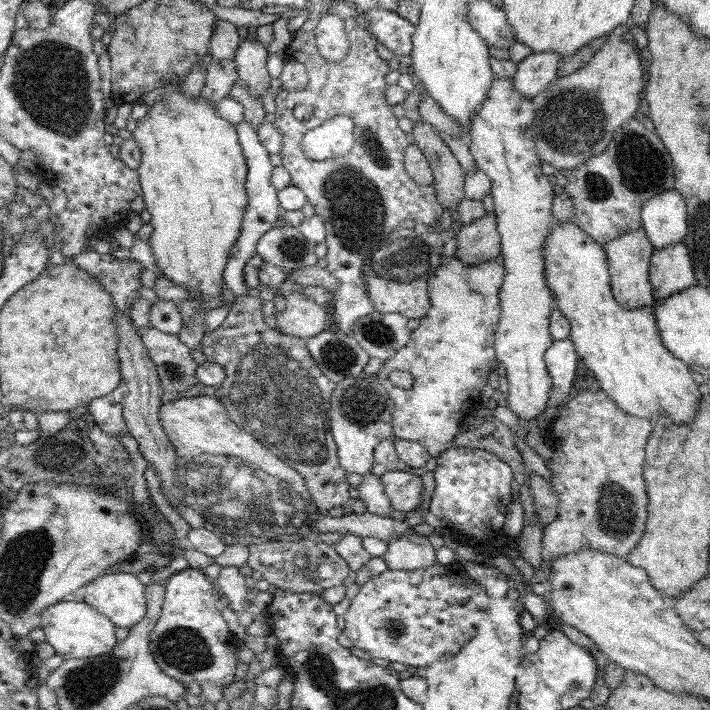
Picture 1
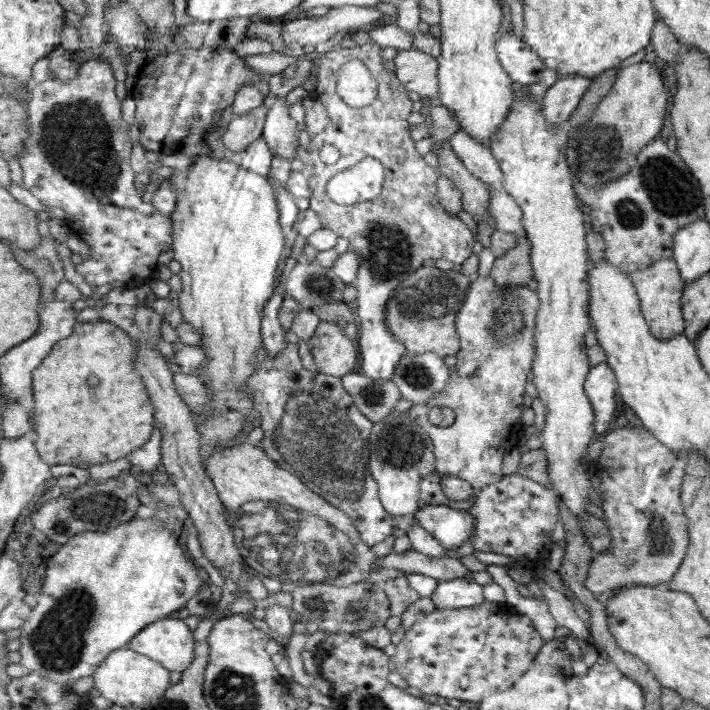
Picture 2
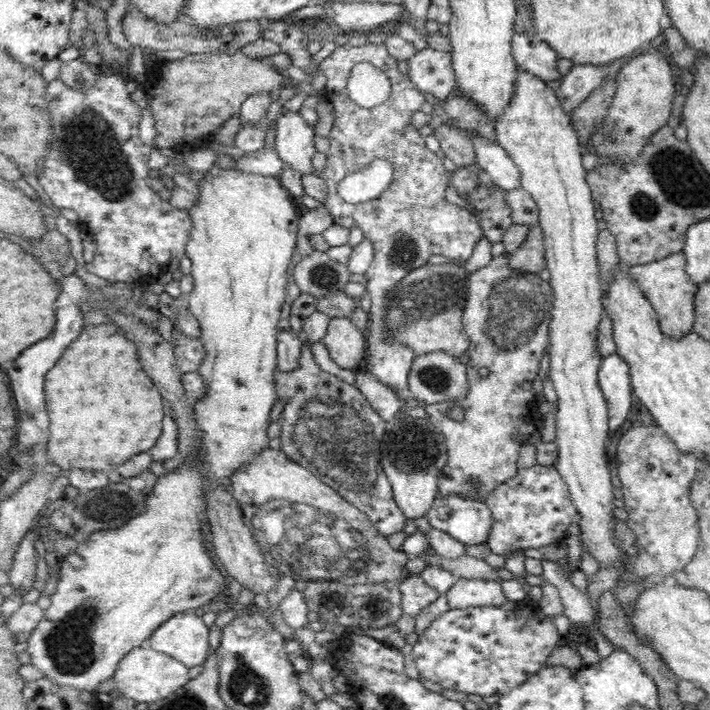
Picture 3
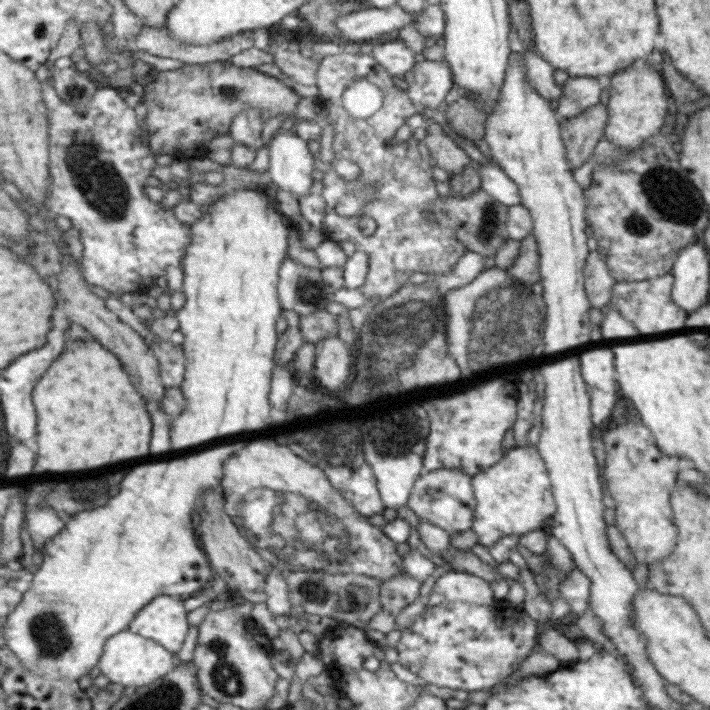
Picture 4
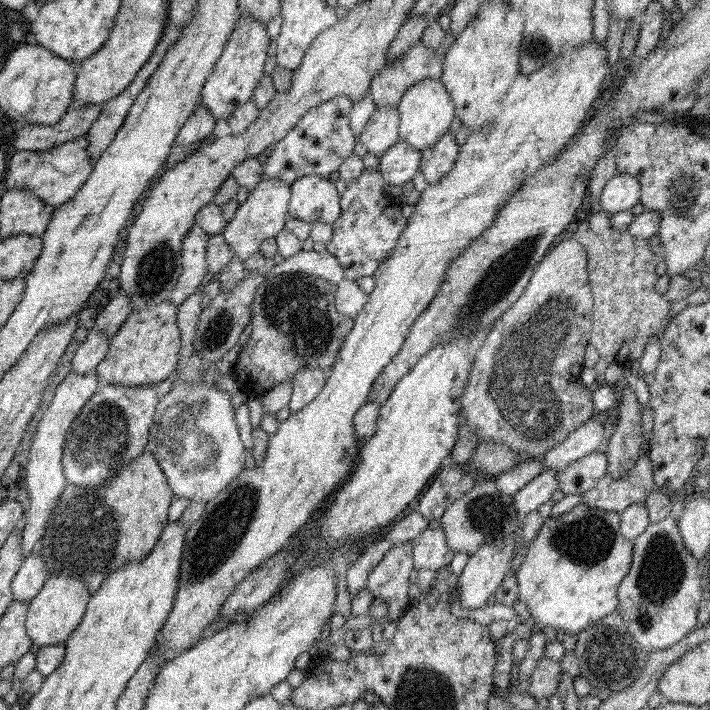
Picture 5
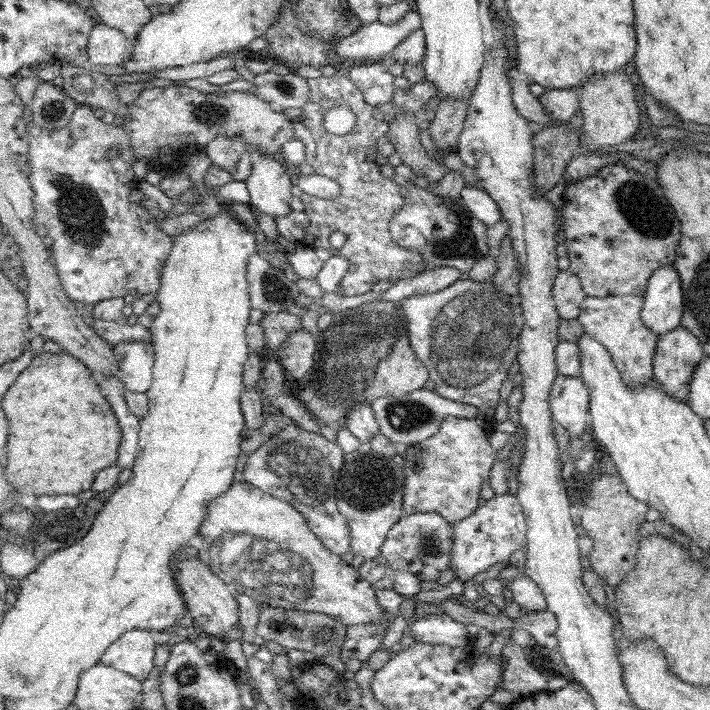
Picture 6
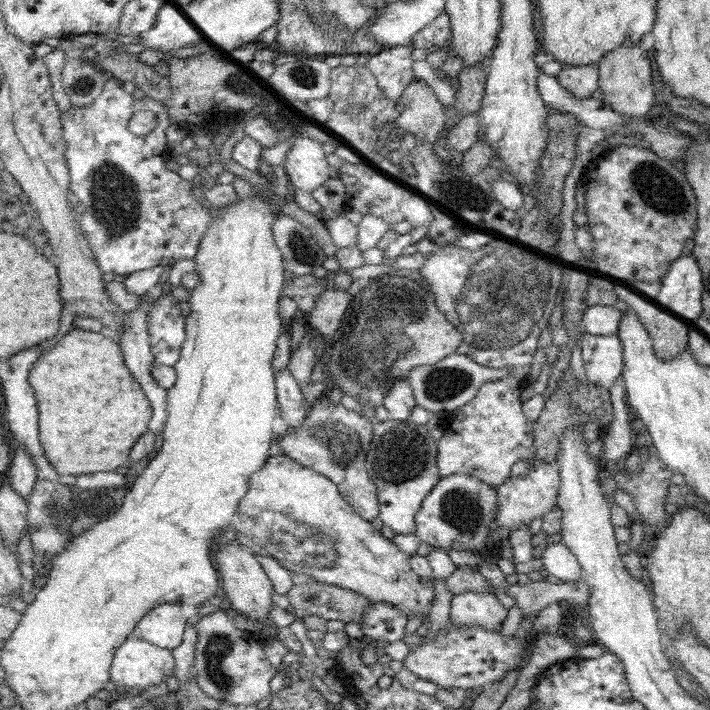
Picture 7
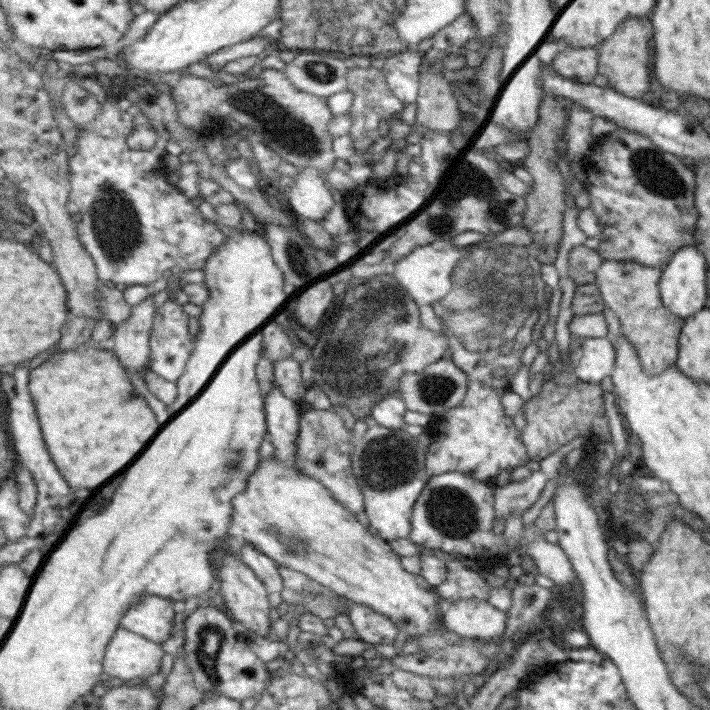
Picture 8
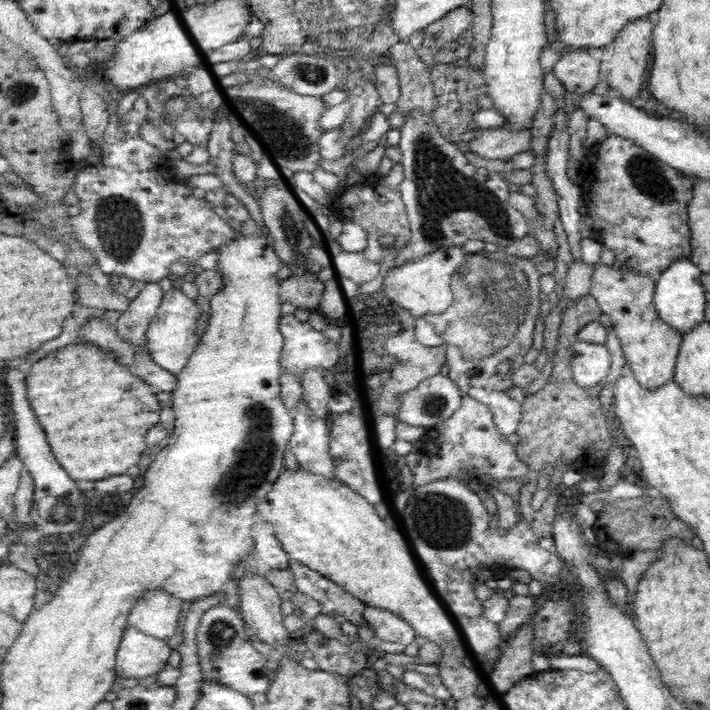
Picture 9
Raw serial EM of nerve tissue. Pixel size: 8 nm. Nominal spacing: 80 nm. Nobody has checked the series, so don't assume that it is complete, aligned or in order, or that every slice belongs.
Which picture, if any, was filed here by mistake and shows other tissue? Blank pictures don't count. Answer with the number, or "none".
5

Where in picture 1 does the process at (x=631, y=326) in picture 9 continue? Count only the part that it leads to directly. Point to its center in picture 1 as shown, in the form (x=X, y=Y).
(x=631, y=258)

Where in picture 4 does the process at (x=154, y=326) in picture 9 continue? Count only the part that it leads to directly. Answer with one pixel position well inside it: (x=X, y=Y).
(x=172, y=362)

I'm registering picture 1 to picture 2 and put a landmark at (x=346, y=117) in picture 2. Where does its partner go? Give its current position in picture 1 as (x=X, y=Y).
(x=322, y=77)

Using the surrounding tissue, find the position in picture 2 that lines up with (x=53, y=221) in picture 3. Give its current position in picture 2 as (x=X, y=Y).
(x=42, y=221)

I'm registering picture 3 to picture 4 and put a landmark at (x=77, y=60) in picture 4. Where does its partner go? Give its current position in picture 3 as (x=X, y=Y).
(x=85, y=54)

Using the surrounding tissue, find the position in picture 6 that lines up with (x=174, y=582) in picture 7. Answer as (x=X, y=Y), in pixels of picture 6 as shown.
(x=142, y=606)

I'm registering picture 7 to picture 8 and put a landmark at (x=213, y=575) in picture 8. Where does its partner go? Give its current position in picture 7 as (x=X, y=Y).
(x=220, y=576)

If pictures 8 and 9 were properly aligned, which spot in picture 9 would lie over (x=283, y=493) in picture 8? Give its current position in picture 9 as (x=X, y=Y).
(x=304, y=492)

